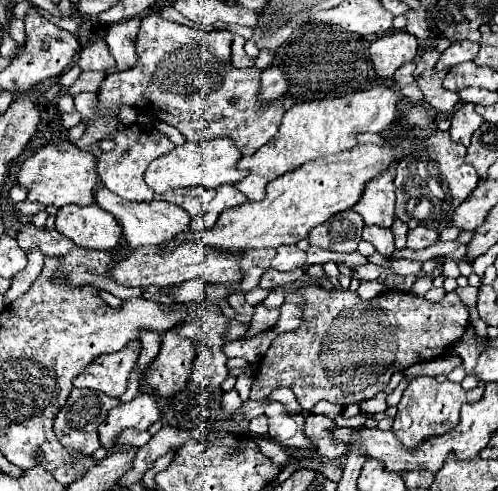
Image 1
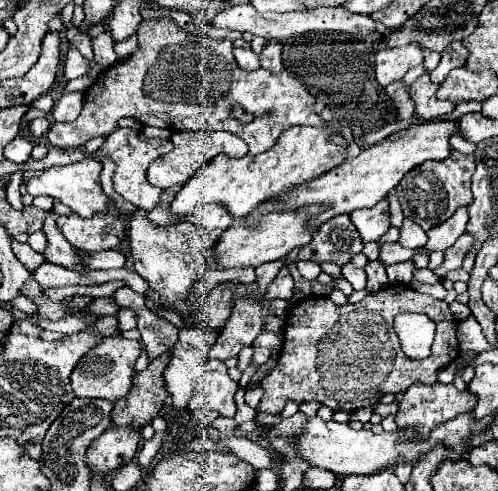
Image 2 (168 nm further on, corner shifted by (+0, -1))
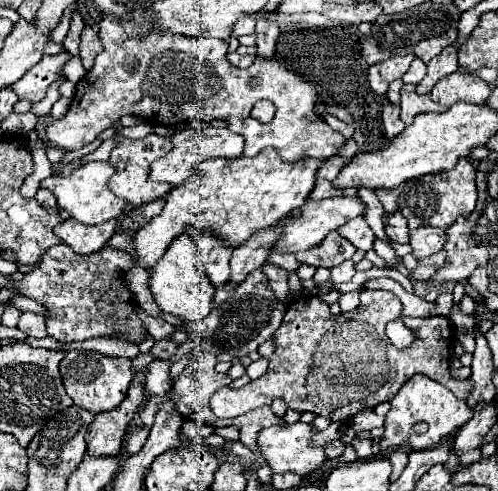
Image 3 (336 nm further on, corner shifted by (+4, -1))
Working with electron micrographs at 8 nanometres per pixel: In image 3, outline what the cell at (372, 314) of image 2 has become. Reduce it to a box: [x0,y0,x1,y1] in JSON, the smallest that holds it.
[212,291,472,421]

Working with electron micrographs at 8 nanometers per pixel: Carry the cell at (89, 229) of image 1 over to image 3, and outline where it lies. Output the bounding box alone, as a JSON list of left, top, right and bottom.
[54,219,118,255]

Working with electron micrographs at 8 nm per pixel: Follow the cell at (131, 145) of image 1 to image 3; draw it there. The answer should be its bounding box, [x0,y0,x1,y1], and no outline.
[108,133,172,205]

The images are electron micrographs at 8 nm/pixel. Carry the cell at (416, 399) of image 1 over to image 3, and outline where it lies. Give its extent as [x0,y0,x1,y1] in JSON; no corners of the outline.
[380,375,472,451]

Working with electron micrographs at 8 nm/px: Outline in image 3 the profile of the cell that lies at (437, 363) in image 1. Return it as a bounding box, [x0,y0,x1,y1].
[350,409,384,433]

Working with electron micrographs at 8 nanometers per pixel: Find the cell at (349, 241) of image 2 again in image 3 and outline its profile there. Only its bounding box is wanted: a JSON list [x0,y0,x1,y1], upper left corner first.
[296,231,356,269]

